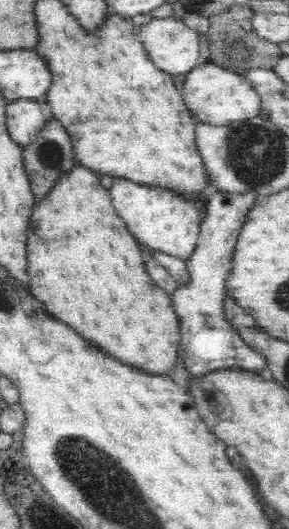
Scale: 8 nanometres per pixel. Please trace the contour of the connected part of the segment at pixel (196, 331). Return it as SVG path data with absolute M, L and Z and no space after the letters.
M215 191L211 193L205 206L197 248L193 256L185 261L192 284L181 285L171 295L174 313L180 321L180 343L185 346L185 368L189 371L189 376L199 376L210 370L227 367L243 367L266 374L261 355L243 343L238 331L225 319L223 313L223 296L233 266L237 238L257 198L259 193L255 191Z

